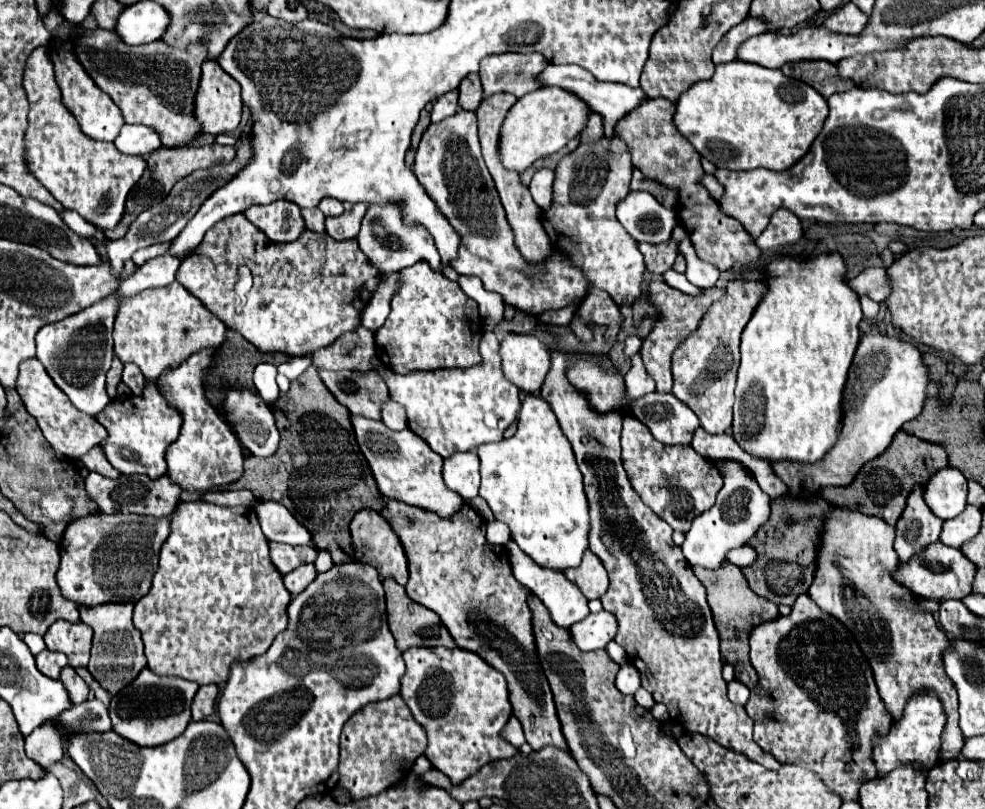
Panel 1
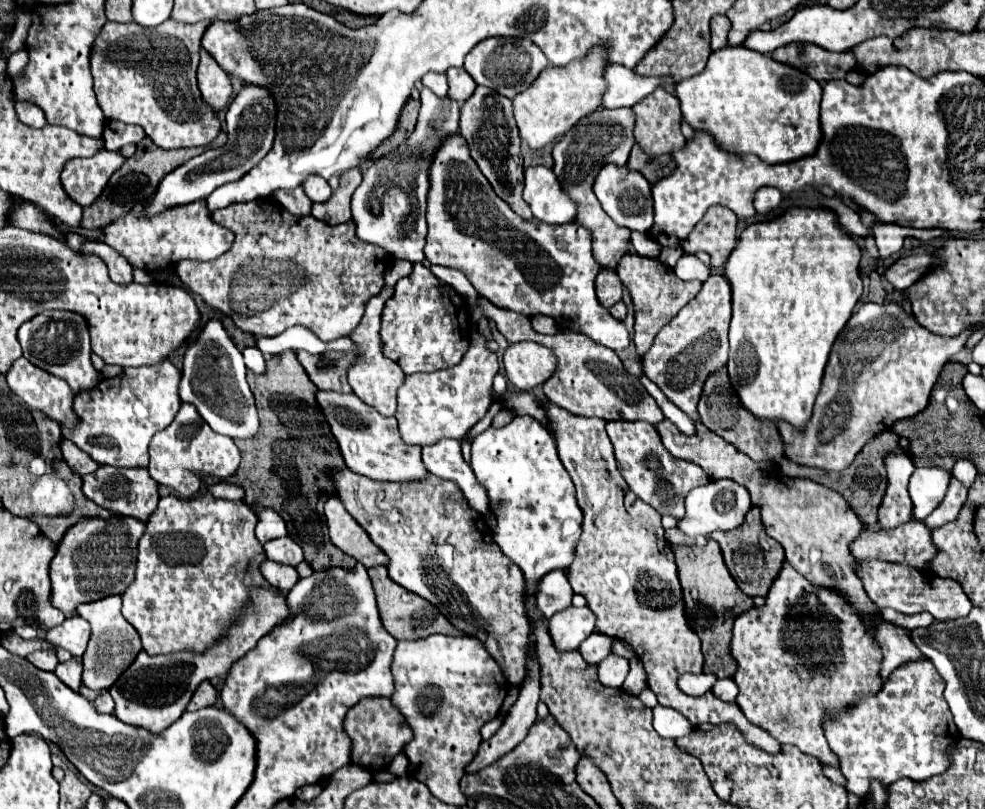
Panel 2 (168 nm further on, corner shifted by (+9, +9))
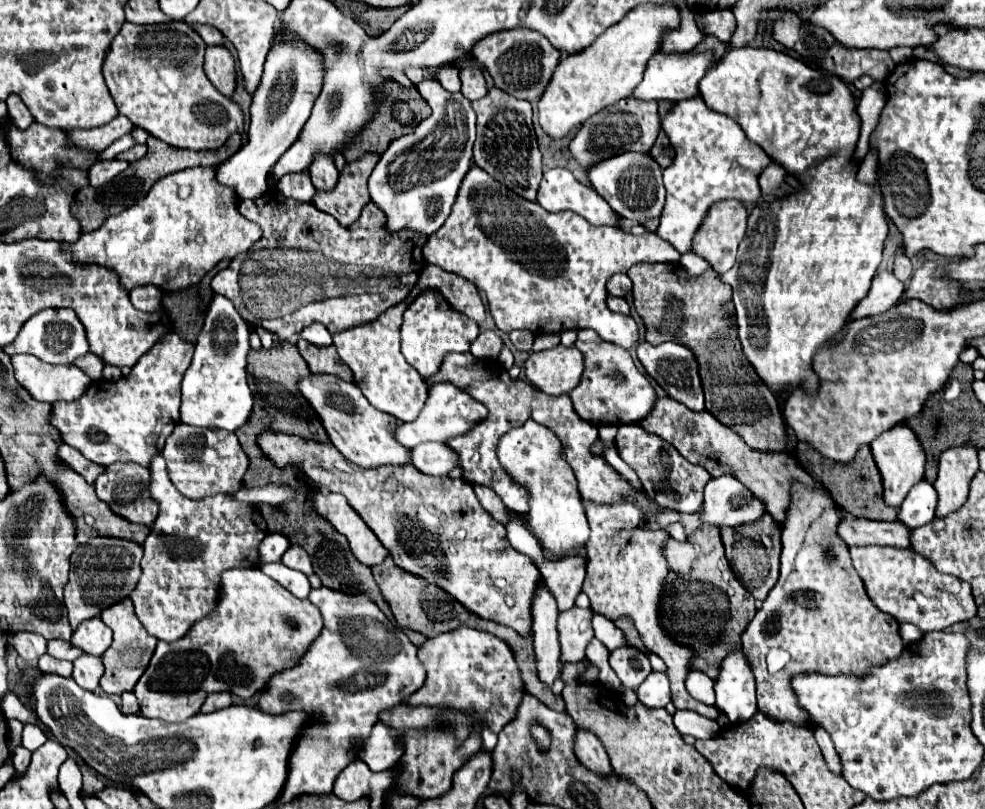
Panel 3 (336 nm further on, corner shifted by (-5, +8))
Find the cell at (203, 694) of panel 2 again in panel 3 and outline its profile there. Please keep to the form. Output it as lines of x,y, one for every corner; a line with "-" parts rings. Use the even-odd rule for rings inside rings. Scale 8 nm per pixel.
212,693
206,697
206,701
202,705
202,713
212,713
212,711
218,711
218,709
224,709
230,705
232,705
230,693

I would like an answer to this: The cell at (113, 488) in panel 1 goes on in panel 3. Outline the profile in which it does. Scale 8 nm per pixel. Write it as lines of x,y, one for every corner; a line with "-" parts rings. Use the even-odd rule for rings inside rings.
112,463
104,469
104,473
94,481
96,495
110,505
110,509
128,519
130,523
142,523
142,525
152,525
154,519
158,517
158,503
150,497
148,491
140,493
140,485
148,485
150,471
146,467
140,467
136,463

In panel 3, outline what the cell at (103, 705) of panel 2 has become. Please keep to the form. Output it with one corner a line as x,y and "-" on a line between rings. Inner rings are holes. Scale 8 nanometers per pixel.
124,693
122,695
122,707
120,707
124,713
140,713
140,705
136,701
136,695
134,693

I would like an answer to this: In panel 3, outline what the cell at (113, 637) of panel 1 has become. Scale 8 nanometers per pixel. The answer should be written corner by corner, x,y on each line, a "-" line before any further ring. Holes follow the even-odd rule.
122,599
120,603
114,603
112,607
104,609
100,617
114,631
114,641
106,649
106,653
102,655
106,671
100,679
100,687
108,695
122,695
126,691
132,691
134,685
138,683
138,679
142,677
142,673
146,671
146,667
150,663
150,657
154,653
154,647
156,647
156,639
138,621
138,617
134,613
134,605
132,605
130,599

